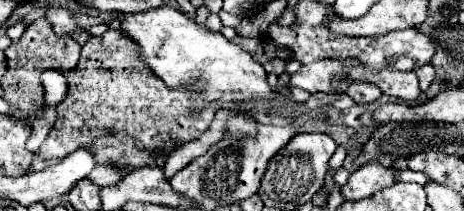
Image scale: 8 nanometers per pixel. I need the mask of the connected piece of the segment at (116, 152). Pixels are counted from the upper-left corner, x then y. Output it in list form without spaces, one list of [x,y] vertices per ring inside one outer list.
[[[105,33],[103,37],[91,37],[87,45],[83,45],[79,63],[73,71],[65,73],[69,91],[67,97],[57,105],[57,119],[53,123],[53,129],[49,137],[45,139],[43,147],[35,151],[35,155],[41,161],[53,161],[63,159],[71,151],[85,147],[95,155],[97,165],[117,165],[123,169],[141,169],[155,163],[155,155],[161,155],[163,151],[171,151],[175,145],[189,143],[193,139],[199,139],[213,121],[213,111],[207,109],[199,117],[193,117],[187,109],[189,105],[189,93],[187,91],[171,91],[161,83],[161,79],[145,65],[141,59],[137,59],[137,51],[125,43],[125,37],[119,33]]]

